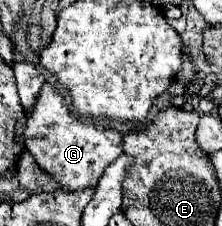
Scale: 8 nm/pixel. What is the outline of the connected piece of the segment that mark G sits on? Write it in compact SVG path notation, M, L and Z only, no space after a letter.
M46 83L40 91L40 101L36 101L36 109L28 113L24 143L36 163L54 177L60 189L68 193L96 187L96 181L100 179L104 169L122 155L122 135L112 129L98 129L92 121L72 117L66 99L56 93L50 83Z

